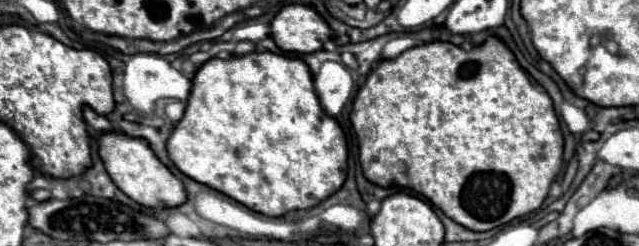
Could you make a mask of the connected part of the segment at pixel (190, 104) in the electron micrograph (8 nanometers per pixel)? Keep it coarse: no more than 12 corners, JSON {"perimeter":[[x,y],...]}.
{"perimeter":[[211,58],[171,162],[253,212],[317,206],[347,144],[309,66]]}

